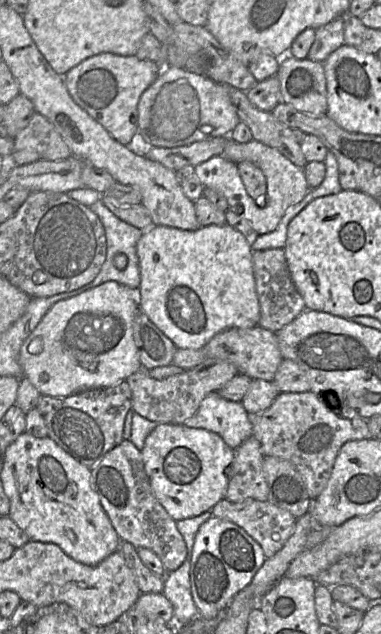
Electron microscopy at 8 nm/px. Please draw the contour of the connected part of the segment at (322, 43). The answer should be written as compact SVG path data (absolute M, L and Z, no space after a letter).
M343 17L315 30L315 39L307 59L323 63L329 55L344 44Z

